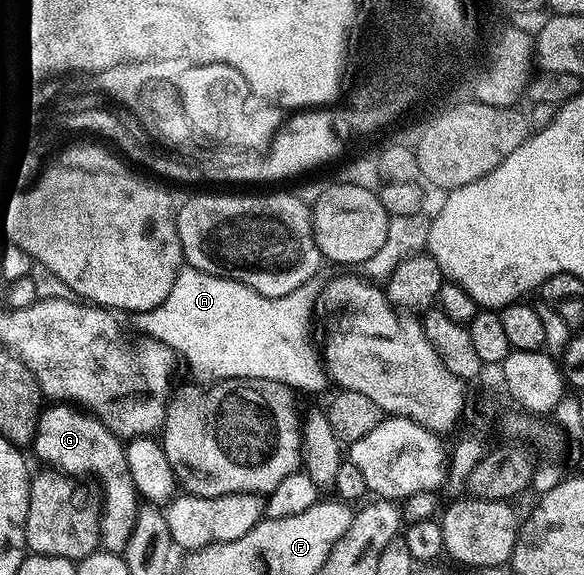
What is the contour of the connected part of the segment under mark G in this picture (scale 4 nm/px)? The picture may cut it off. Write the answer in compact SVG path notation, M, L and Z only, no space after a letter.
M51 403L39 415L33 450L51 467L58 467L68 475L83 479L88 473L103 484L107 493L115 493L104 502L101 509L99 543L111 553L123 553L133 535L135 516L141 508L135 492L133 475L129 475L129 463L124 442L105 427L91 413L70 403Z

